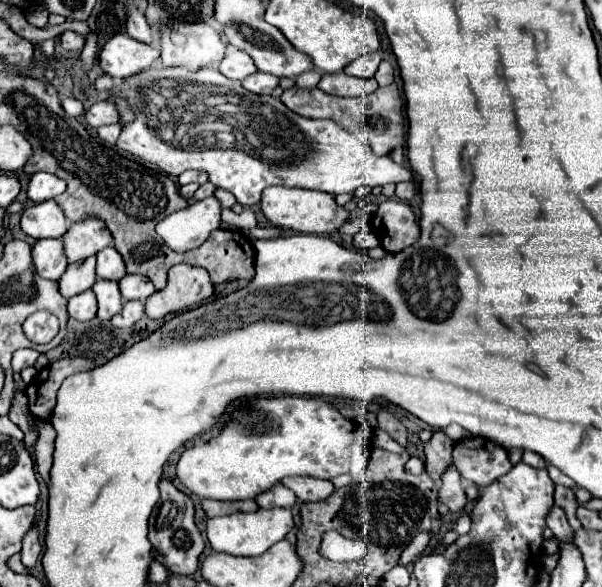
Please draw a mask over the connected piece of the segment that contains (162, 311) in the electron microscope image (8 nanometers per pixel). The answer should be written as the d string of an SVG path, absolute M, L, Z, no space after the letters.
M179 263L169 269L167 287L155 291L145 301L145 313L149 319L161 319L167 313L181 313L205 301L207 297L211 297L211 293L213 283L207 269Z

